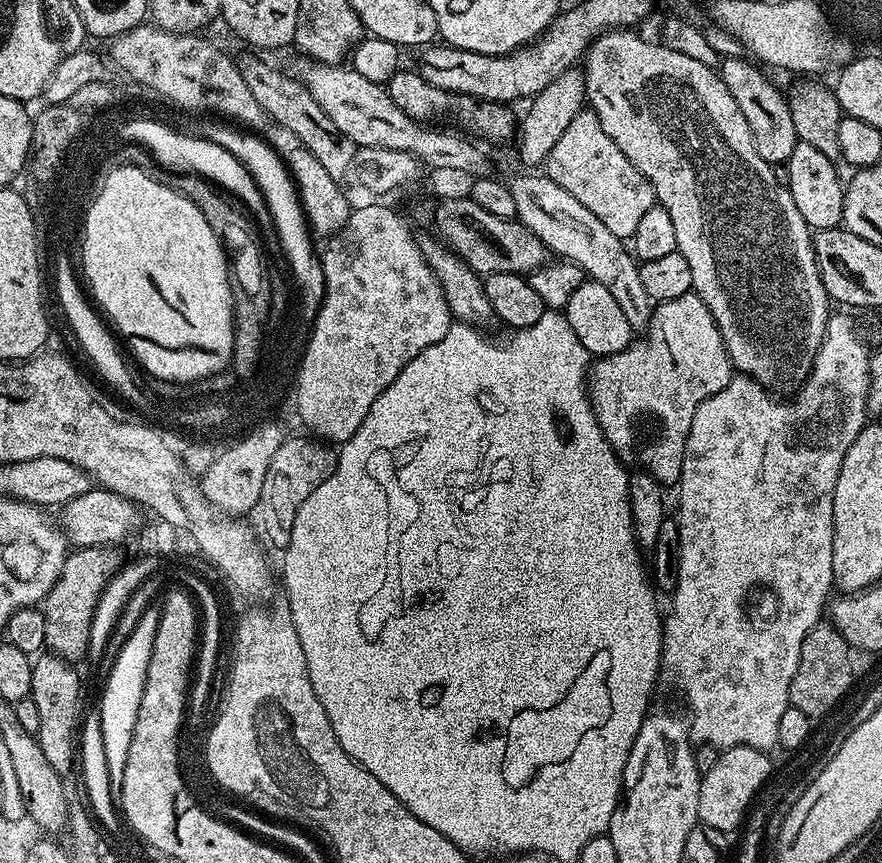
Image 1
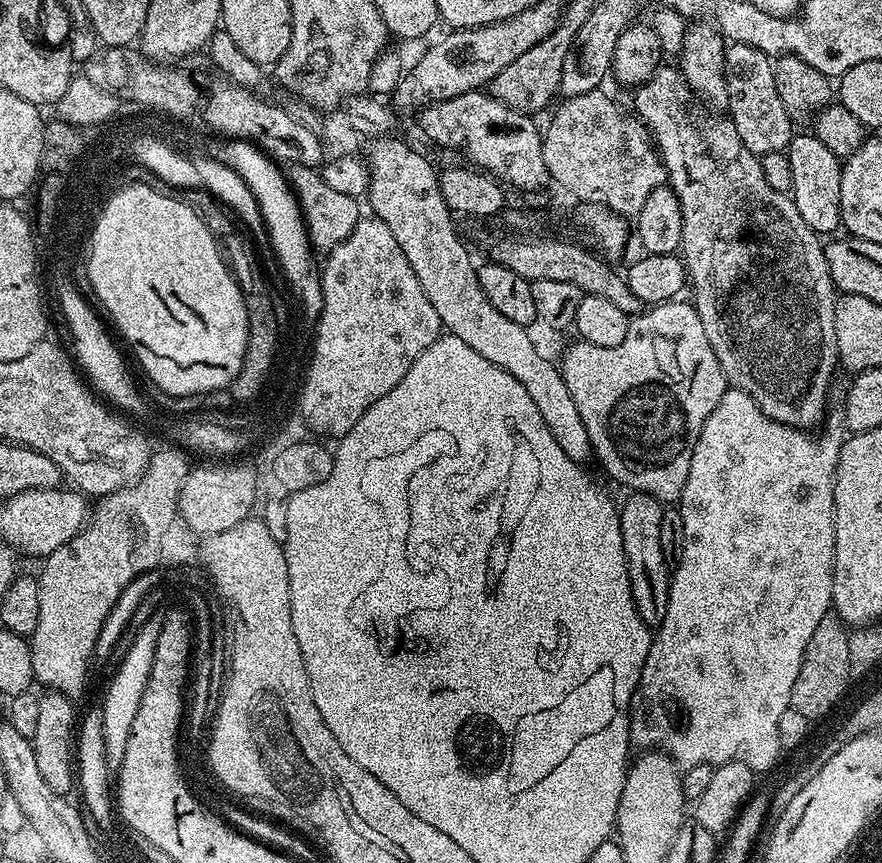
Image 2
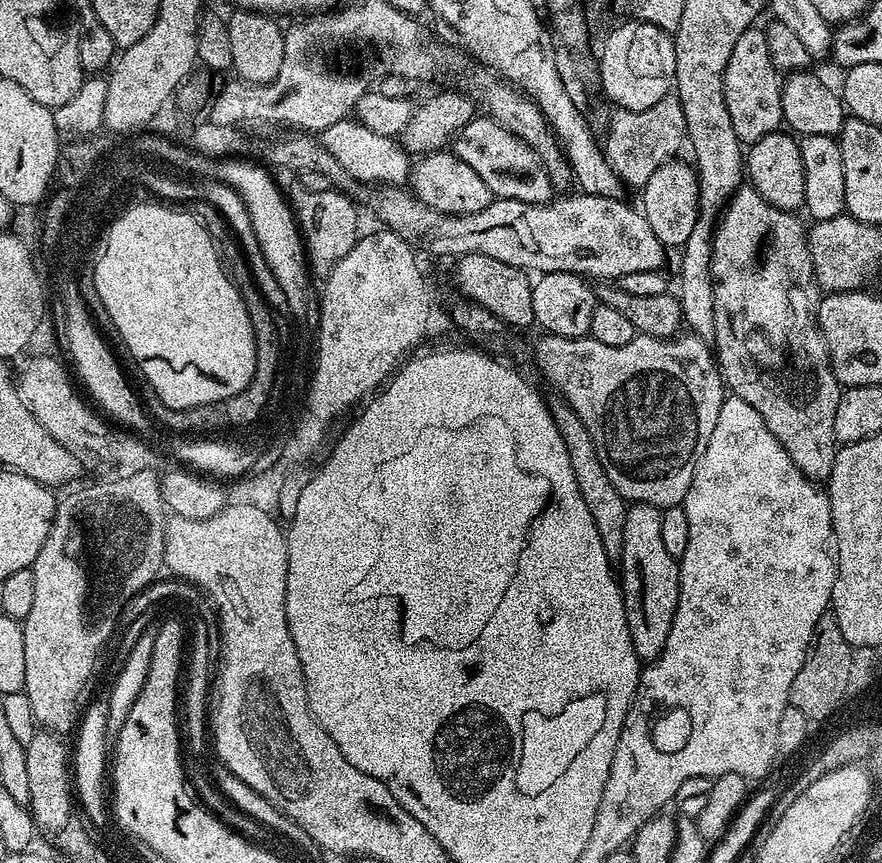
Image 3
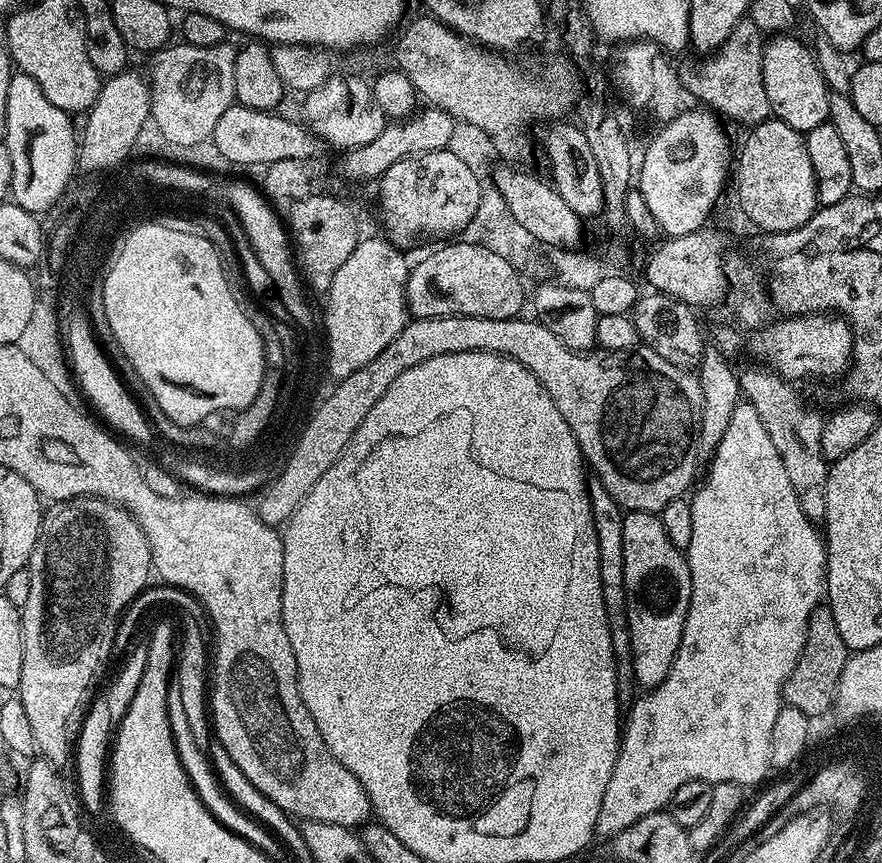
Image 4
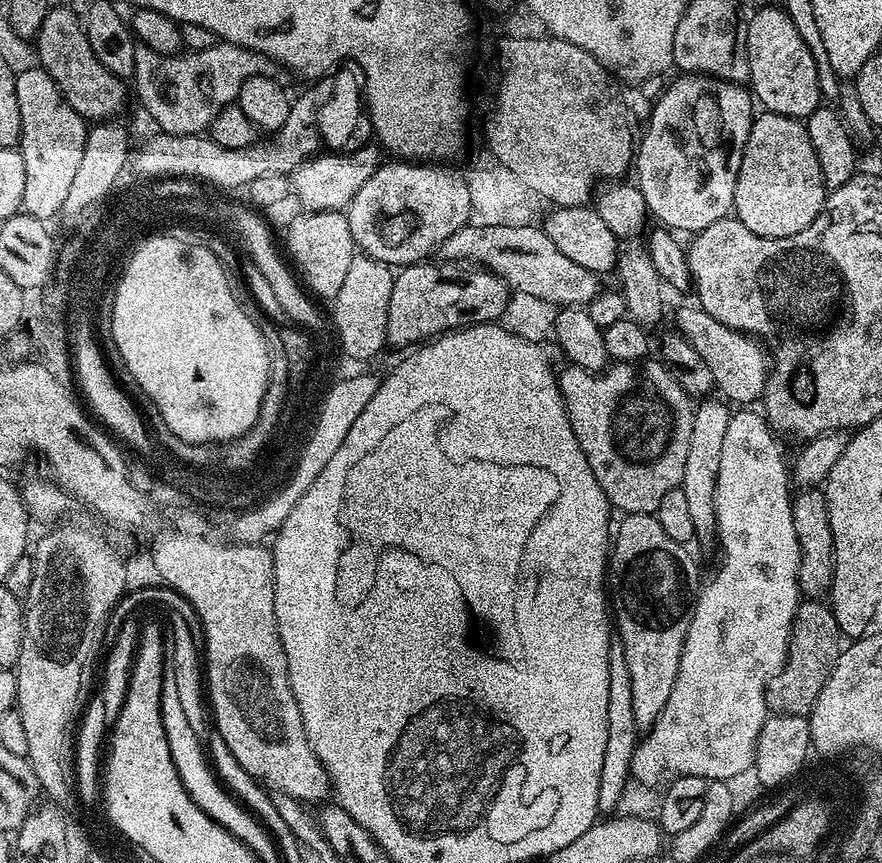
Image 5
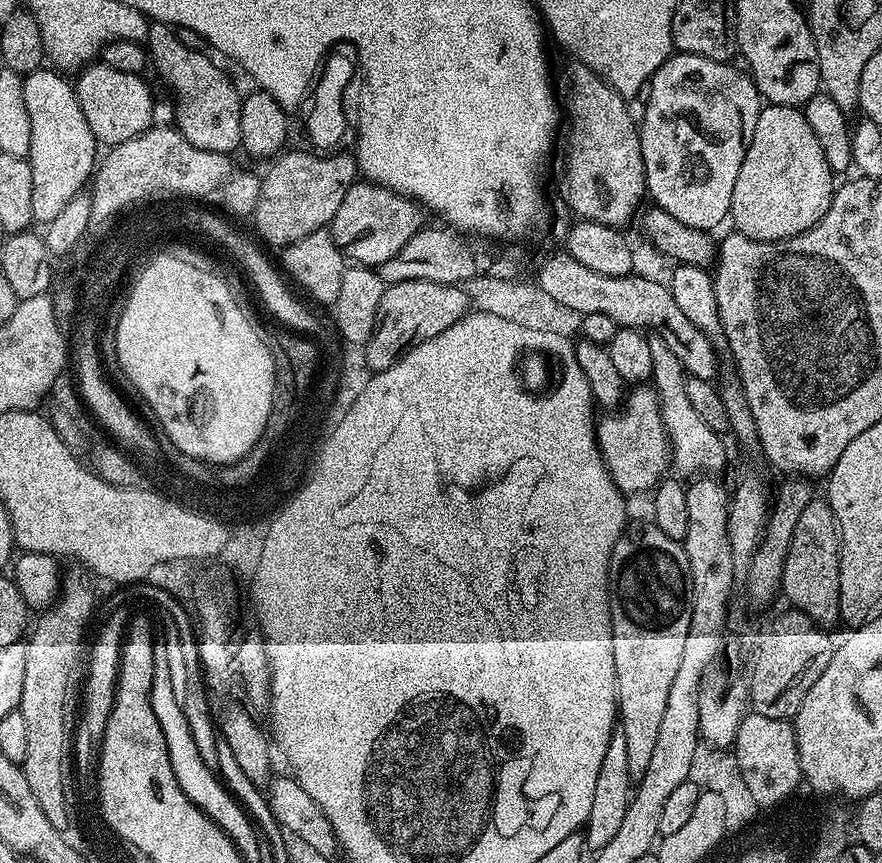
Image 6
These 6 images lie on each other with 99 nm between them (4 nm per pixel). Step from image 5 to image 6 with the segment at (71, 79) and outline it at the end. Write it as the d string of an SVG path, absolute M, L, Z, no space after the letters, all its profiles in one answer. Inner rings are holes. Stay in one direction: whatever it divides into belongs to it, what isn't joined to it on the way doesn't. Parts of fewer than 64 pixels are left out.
M93 62L77 76L80 77L75 77L74 87L78 106L82 106L82 114L86 114L86 123L97 145L130 142L130 138L138 138L138 134L153 127L152 115L156 112L156 104L152 101L152 92L143 75L122 74L122 70L110 70L110 66L103 62Z

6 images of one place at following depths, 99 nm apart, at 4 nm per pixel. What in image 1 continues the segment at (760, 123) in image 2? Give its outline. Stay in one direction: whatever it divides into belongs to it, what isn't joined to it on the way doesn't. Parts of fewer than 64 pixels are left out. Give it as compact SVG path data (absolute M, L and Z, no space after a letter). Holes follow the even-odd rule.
M744 56L727 57L719 65L718 71L722 82L726 82L726 90L730 90L734 102L738 102L738 110L742 110L742 115L750 126L750 134L754 134L754 150L758 150L758 154L762 154L762 158L766 158L770 165L787 165L797 136L785 93L780 93L775 82L763 72L765 69L759 63Z

